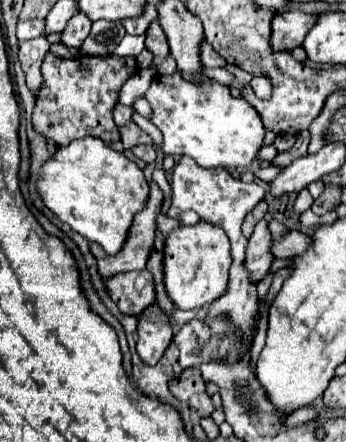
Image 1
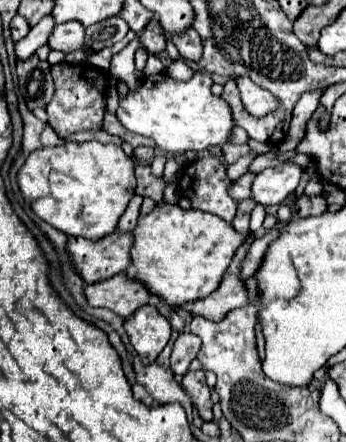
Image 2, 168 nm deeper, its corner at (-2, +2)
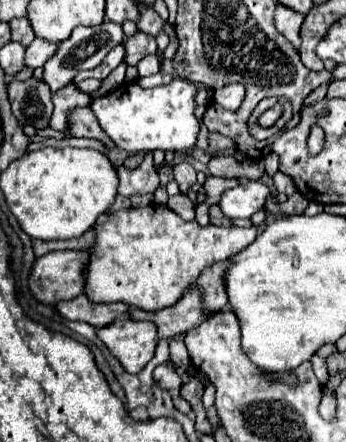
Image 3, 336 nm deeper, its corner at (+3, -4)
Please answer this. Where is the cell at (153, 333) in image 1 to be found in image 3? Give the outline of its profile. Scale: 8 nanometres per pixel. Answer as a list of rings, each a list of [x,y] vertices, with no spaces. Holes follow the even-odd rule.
[[[122,315],[108,327],[98,329],[98,337],[118,357],[128,373],[140,373],[154,357],[158,343],[158,329],[150,321],[134,321]]]

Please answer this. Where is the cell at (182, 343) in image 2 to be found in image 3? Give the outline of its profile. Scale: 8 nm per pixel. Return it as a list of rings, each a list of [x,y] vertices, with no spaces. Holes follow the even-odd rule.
[[[166,361],[162,365],[158,365],[154,369],[154,381],[162,387],[162,389],[176,389],[182,385],[180,375],[176,373],[176,365],[172,361]]]

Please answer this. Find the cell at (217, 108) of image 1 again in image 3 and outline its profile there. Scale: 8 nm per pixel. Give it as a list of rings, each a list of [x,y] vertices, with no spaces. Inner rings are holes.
[[[172,79],[168,85],[154,89],[142,89],[136,83],[124,83],[108,95],[96,97],[92,101],[92,111],[98,117],[100,127],[106,135],[120,147],[130,153],[144,151],[188,151],[196,145],[200,133],[200,119],[196,117],[196,85],[186,79]]]

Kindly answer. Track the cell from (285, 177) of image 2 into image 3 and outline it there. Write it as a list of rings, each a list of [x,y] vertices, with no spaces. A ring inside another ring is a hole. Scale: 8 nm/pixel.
[[[240,179],[240,185],[234,189],[228,189],[222,199],[220,207],[230,217],[252,217],[256,211],[260,211],[270,195],[270,187],[262,181],[250,181]]]

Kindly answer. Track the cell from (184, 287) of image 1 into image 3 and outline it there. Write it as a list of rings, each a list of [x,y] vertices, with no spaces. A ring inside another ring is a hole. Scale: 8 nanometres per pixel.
[[[148,205],[142,209],[128,209],[116,213],[104,213],[96,221],[96,245],[90,249],[94,259],[90,259],[90,275],[86,283],[88,299],[94,303],[126,303],[132,307],[140,307],[144,311],[160,311],[178,303],[182,295],[196,285],[198,277],[204,269],[212,267],[218,261],[228,261],[246,249],[258,235],[256,227],[242,229],[242,227],[216,227],[206,225],[202,227],[198,221],[184,221],[166,205]]]

